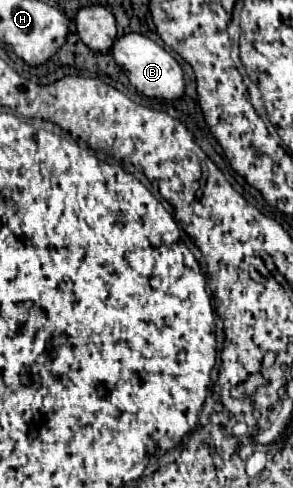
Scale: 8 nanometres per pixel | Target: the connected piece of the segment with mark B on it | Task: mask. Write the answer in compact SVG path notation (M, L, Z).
M140 33L124 35L114 43L112 57L122 67L122 71L130 79L130 83L142 95L152 97L152 99L160 99L160 101L172 101L172 99L180 99L184 95L186 85L184 85L184 75L182 75L180 65L176 63L176 59L168 51L164 51L152 39L148 39Z

